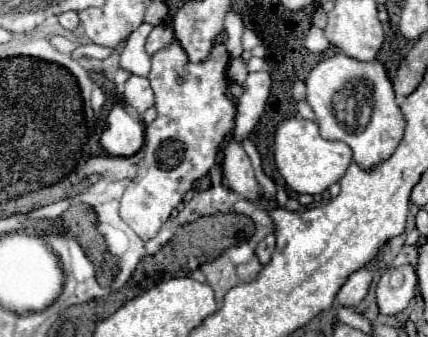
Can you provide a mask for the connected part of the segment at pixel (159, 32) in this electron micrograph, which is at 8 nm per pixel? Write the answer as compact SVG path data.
M159 24L159 26L155 26L155 28L151 30L151 34L149 34L149 38L147 38L147 44L145 44L145 50L147 50L149 56L153 56L155 52L167 48L173 40L175 40L173 30L171 30L169 26L165 26L165 24Z

